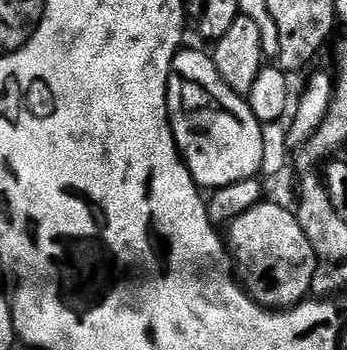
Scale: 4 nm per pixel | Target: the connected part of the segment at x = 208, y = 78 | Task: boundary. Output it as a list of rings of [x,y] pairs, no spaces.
[[[185,47],[175,55],[169,72],[169,122],[177,149],[198,186],[209,191],[222,189],[231,183],[256,178],[261,173],[263,126],[255,119],[248,100],[235,95],[235,91],[223,83],[223,75],[219,75],[208,52],[200,53],[197,49]]]

